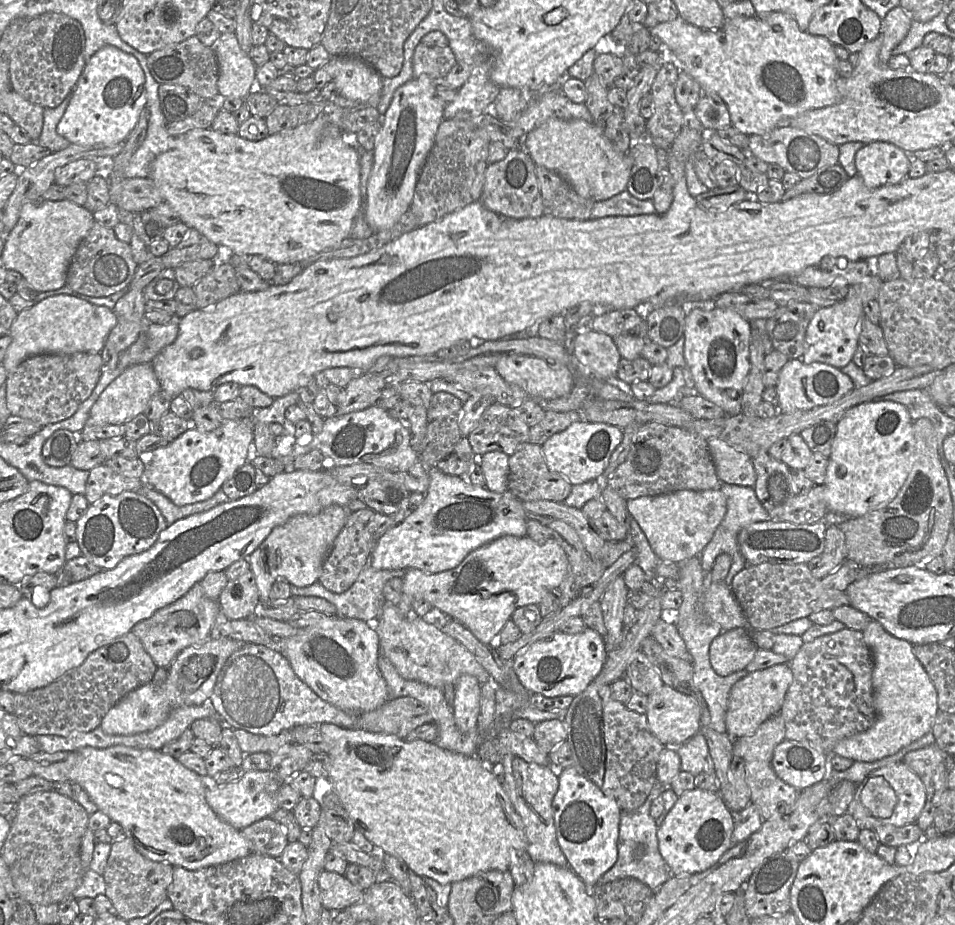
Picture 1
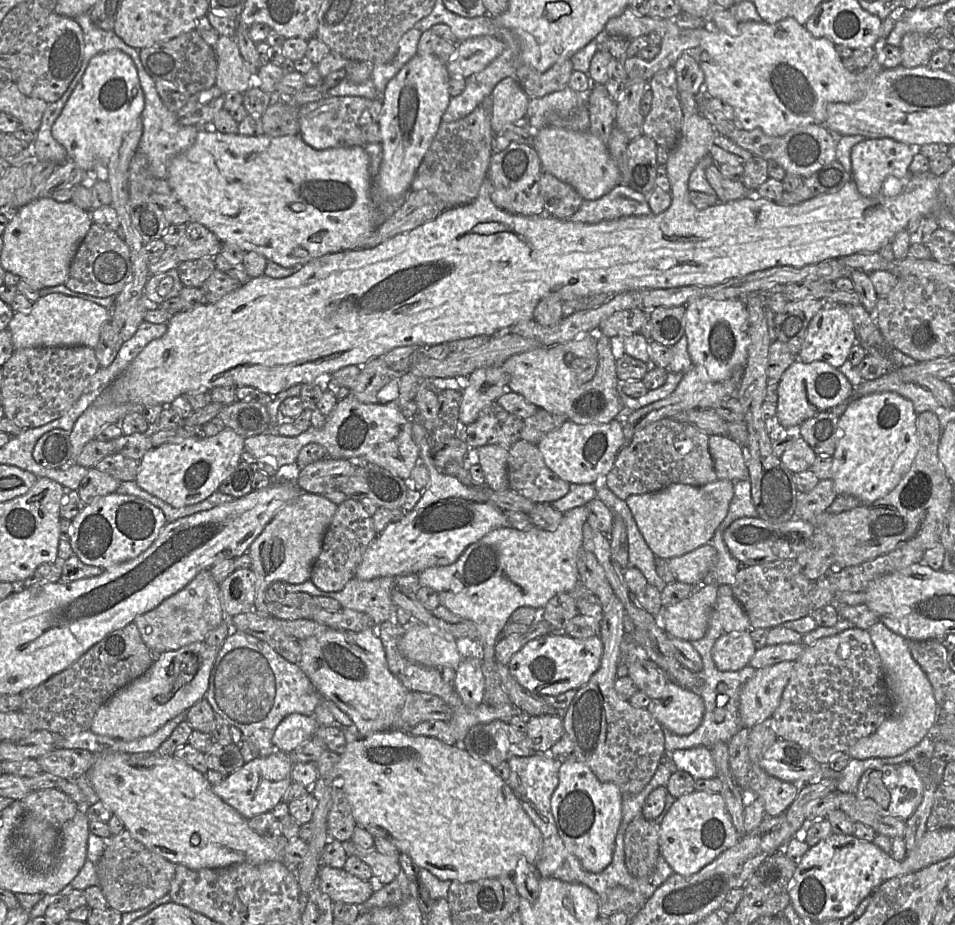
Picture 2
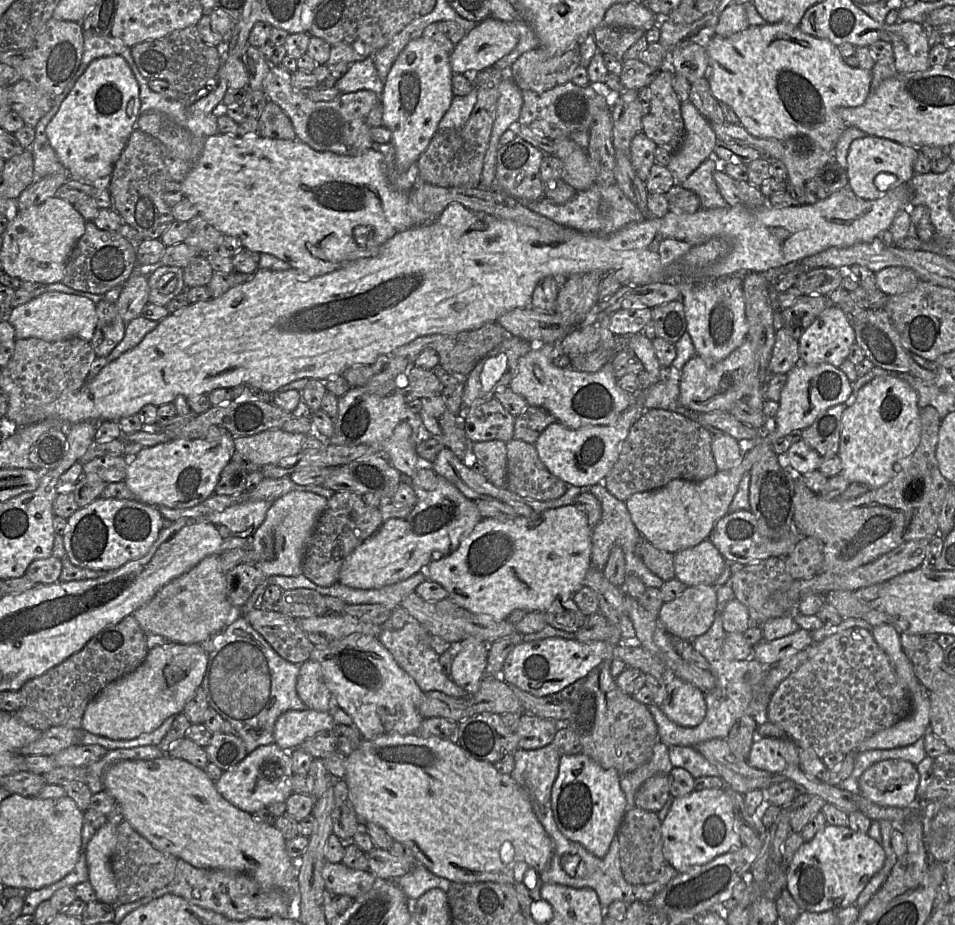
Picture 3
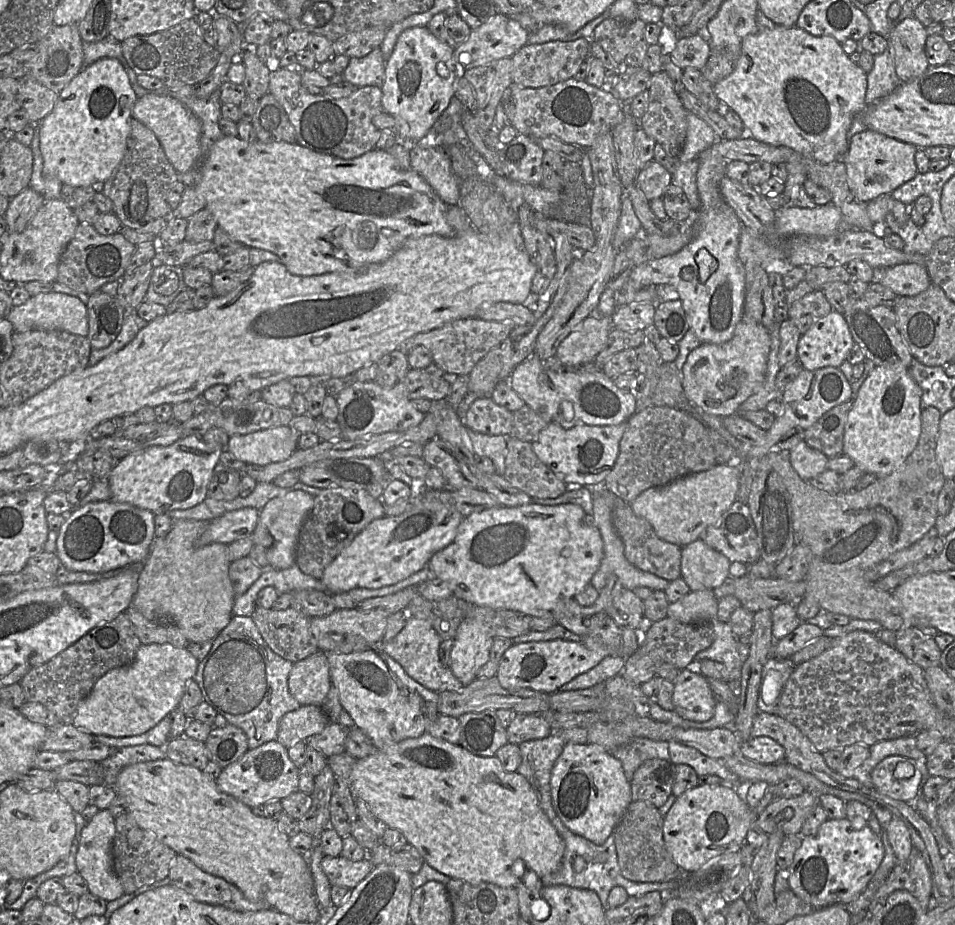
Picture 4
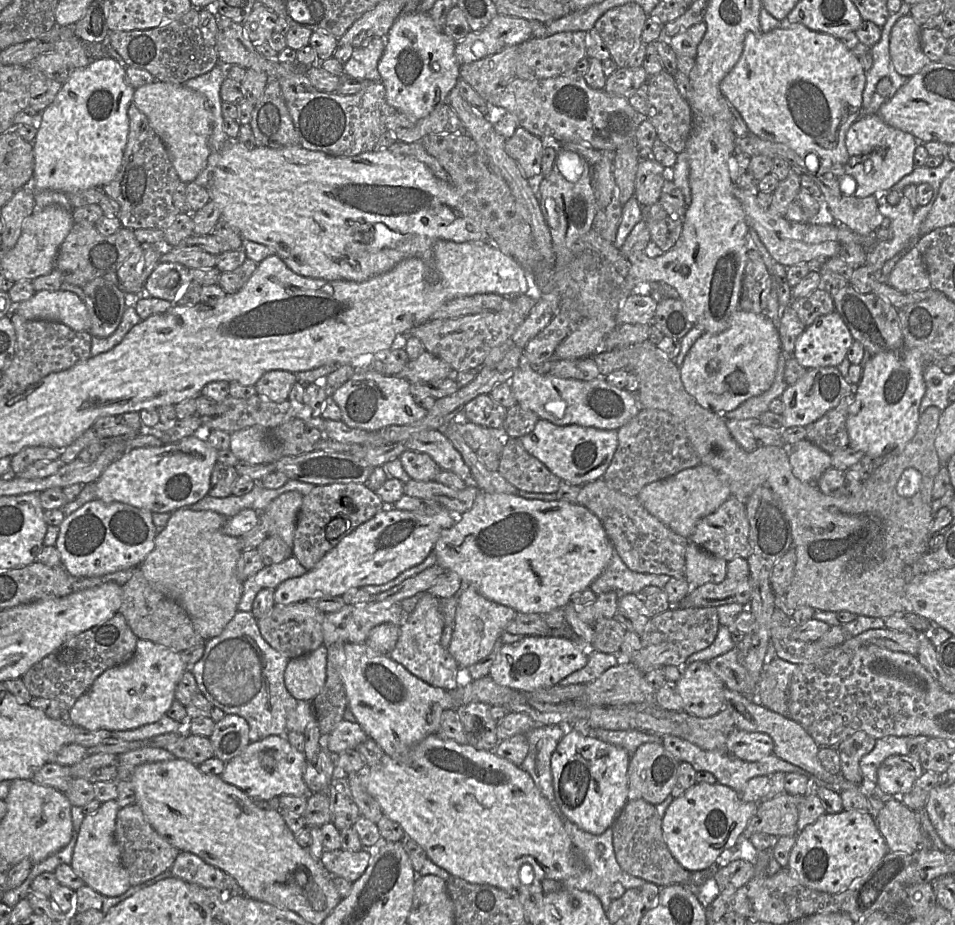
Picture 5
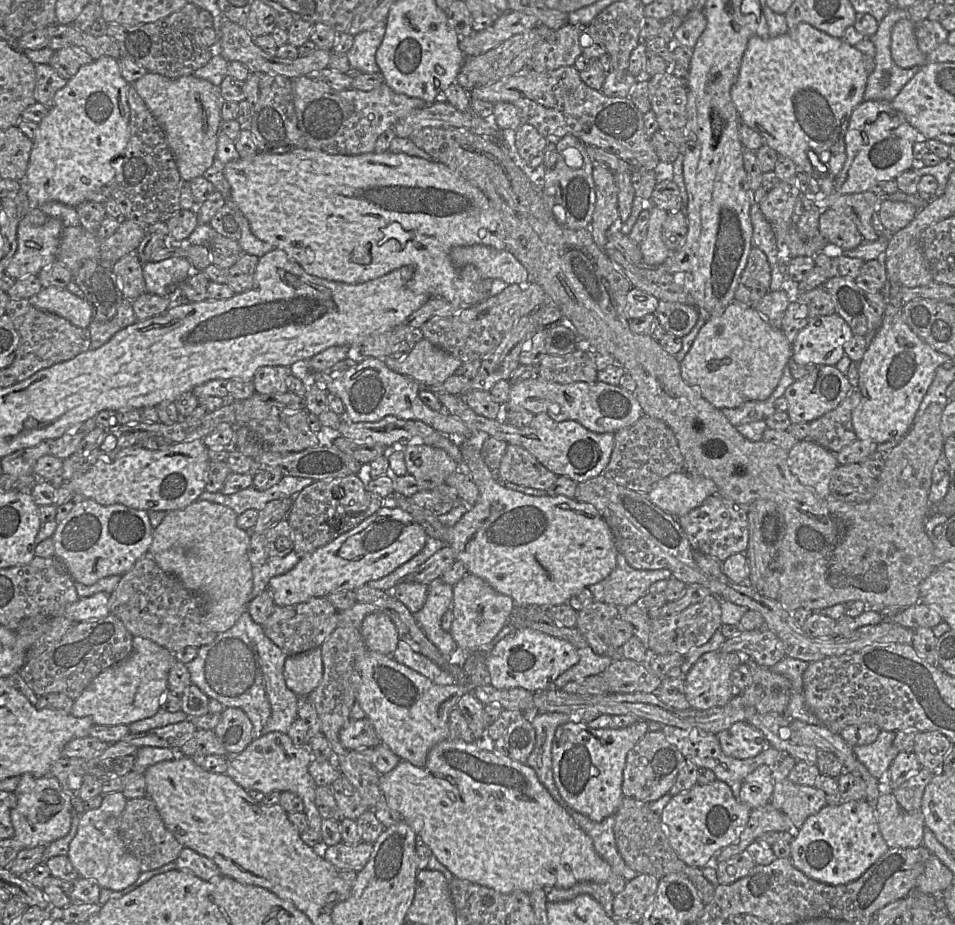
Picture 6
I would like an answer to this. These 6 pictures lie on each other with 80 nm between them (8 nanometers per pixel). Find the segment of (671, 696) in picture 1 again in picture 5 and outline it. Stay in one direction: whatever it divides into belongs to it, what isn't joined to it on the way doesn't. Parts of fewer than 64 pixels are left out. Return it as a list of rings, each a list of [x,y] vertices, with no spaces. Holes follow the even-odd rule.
[[[695,661],[685,667],[677,683],[684,711],[699,718],[713,716],[725,707],[725,688],[707,661]]]

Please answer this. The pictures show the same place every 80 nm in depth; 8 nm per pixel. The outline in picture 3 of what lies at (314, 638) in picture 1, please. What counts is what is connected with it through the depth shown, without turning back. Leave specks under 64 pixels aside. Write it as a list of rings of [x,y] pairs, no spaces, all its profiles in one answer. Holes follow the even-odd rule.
[[[352,633],[326,646],[315,646],[310,659],[321,665],[326,686],[336,699],[338,706],[351,716],[354,726],[360,731],[363,739],[374,739],[386,734],[416,734],[424,720],[419,708],[425,693],[415,680],[397,664],[377,637]]]

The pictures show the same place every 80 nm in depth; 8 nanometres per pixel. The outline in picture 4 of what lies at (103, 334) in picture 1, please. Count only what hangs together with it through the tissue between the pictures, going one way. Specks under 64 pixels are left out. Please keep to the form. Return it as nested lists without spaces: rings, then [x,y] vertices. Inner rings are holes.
[[[59,292],[31,296],[24,304],[13,307],[7,319],[13,325],[14,331],[17,332],[63,330],[84,337],[87,337],[89,332],[86,304],[75,296]]]

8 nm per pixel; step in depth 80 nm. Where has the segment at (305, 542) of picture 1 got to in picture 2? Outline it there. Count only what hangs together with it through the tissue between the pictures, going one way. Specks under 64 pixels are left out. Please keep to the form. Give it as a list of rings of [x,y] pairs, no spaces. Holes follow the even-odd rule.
[[[300,492],[275,514],[251,543],[248,553],[252,561],[251,569],[256,576],[254,610],[257,613],[269,615],[271,602],[266,593],[273,582],[300,584],[310,580],[312,566],[321,552],[325,532],[337,506],[320,494]]]

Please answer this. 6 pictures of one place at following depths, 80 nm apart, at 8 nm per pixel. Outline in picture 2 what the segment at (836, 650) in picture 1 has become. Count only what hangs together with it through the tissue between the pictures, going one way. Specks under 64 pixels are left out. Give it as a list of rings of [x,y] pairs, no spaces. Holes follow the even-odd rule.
[[[853,627],[834,636],[820,638],[805,647],[803,653],[794,661],[779,706],[771,718],[778,739],[797,743],[816,761],[827,765],[832,755],[847,753],[859,739],[874,733],[890,716],[891,708],[892,701],[884,682],[882,662],[869,632]]]

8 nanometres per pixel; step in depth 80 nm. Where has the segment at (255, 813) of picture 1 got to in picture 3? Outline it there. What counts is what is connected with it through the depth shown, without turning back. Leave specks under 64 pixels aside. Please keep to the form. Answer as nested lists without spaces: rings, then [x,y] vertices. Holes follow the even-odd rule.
[[[272,743],[259,746],[238,765],[223,771],[221,778],[215,782],[215,788],[232,805],[253,814],[270,804],[285,802],[292,794],[293,775],[289,752]]]

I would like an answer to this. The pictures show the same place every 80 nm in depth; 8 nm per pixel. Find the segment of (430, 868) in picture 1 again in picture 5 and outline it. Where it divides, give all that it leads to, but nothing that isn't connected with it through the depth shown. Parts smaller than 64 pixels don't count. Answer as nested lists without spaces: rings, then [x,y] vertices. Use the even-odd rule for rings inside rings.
[[[324,645],[290,659],[284,671],[286,689],[296,700],[312,702],[325,685],[326,666],[327,647]],[[431,734],[413,746],[402,759],[395,760],[386,754],[380,766],[366,765],[357,773],[360,773],[364,786],[368,793],[377,800],[383,814],[401,825],[406,834],[406,839],[413,839],[420,844],[425,849],[428,858],[452,876],[471,884],[488,884],[506,890],[518,889],[522,886],[520,870],[525,864],[532,867],[534,881],[540,882],[545,879],[564,880],[577,875],[582,870],[582,865],[560,816],[540,793],[530,774],[522,767],[499,757],[495,751],[478,750],[470,744],[459,744],[454,740],[442,739],[436,734]]]

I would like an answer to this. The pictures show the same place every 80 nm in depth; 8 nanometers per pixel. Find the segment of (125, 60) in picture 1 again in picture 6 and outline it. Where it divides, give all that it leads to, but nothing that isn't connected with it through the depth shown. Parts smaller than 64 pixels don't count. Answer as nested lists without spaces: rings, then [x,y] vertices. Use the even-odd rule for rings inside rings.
[[[102,56],[79,68],[67,84],[58,90],[47,115],[38,125],[33,139],[26,171],[29,209],[48,202],[60,202],[72,207],[84,202],[88,193],[107,186],[116,175],[130,137],[128,89],[118,60]]]

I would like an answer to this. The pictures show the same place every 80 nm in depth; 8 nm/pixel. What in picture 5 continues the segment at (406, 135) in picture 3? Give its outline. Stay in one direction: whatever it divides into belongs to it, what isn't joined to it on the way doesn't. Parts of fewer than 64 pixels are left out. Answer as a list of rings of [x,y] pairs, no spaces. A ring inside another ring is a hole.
[[[430,11],[400,15],[389,30],[387,44],[378,63],[381,82],[386,89],[387,103],[411,120],[422,119],[438,105],[446,104],[447,96],[460,79],[462,64],[456,55],[456,43],[443,29],[437,28]]]

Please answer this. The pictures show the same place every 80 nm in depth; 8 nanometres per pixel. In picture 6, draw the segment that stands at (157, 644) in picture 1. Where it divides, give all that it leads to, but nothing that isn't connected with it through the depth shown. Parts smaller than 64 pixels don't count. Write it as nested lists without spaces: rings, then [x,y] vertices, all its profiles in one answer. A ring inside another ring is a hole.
[[[206,500],[194,501],[182,509],[167,513],[162,522],[153,529],[153,542],[148,551],[163,571],[176,577],[185,588],[201,598],[205,625],[217,634],[230,629],[247,610],[251,601],[253,566],[248,559],[251,533],[237,526],[237,517],[227,506]]]

